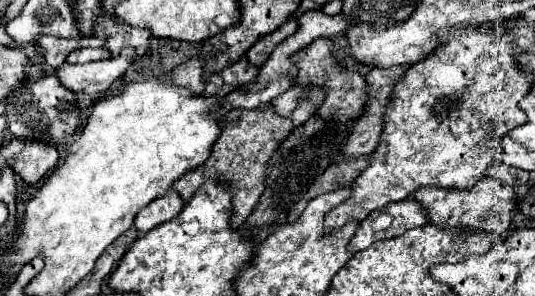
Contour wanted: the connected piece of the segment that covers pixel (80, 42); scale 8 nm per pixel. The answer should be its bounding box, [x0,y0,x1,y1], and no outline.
[38,35,106,67]

